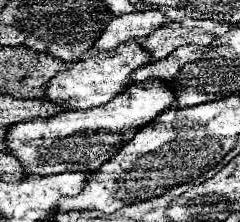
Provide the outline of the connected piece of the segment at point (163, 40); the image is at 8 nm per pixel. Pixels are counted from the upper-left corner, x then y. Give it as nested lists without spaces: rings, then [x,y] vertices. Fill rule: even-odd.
[[[175,22],[175,26],[163,26],[157,28],[147,40],[143,40],[145,48],[151,48],[153,60],[159,60],[159,56],[171,54],[175,48],[185,44],[199,44],[209,46],[215,40],[215,34],[203,30],[203,28],[185,28]]]

